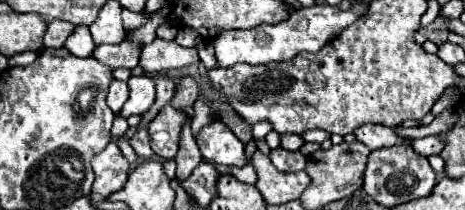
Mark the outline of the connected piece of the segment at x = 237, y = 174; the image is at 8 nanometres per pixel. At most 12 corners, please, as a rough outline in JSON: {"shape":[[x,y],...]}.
{"shape":[[251,164],[242,168],[230,167],[240,182],[255,185],[257,174]]}

